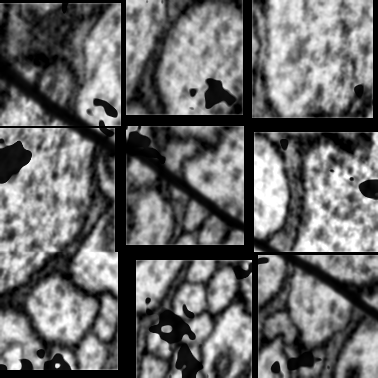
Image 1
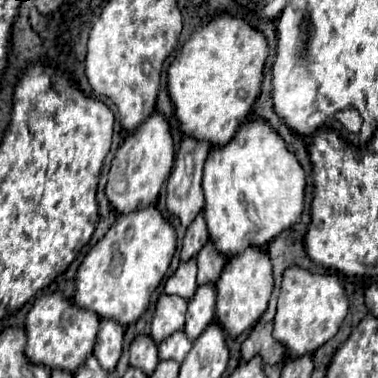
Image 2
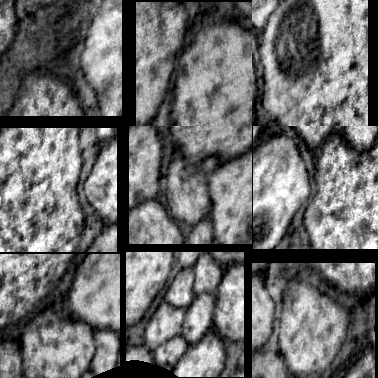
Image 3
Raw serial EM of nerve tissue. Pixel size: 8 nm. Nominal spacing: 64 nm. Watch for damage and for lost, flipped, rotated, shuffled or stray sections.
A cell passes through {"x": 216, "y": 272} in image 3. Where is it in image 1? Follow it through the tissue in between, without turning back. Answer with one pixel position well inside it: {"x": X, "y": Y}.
{"x": 211, "y": 236}

